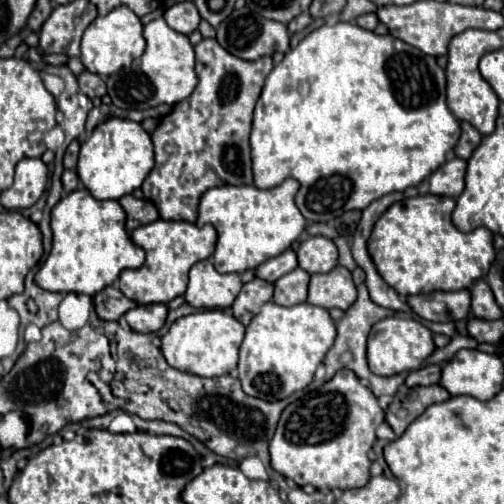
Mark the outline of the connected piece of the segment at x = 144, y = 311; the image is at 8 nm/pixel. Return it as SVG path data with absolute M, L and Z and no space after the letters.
M146 304L146 306L136 306L134 310L128 310L124 318L132 330L146 334L146 332L158 332L164 326L166 312L168 308L164 304Z

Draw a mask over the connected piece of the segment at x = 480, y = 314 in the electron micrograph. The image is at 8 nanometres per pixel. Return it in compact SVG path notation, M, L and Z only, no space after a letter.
M482 278L476 280L468 290L470 290L470 296L472 296L472 302L470 302L472 314L474 314L476 318L496 320L496 318L502 316L502 310L500 310L500 306L496 304L496 300L494 300L494 296L492 296L492 290L488 288L486 280L482 280Z

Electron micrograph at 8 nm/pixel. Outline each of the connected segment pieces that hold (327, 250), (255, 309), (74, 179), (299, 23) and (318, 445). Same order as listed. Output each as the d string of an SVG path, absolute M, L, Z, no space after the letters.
M308 236L300 242L296 252L298 266L308 274L330 272L338 262L338 250L332 240L324 236Z
M254 278L252 282L244 284L238 298L232 304L232 314L238 322L242 322L244 326L250 324L250 320L260 312L262 304L266 304L268 300L272 300L272 284L260 278Z
M64 170L64 174L62 174L62 186L64 186L66 194L72 192L72 190L76 190L80 186L80 180L78 180L78 176L76 176L74 170Z
M302 12L300 16L296 16L296 18L288 24L288 30L290 30L290 34L294 34L294 32L298 32L298 30L306 28L310 22L312 22L312 16L310 16L308 12Z
M338 370L332 380L284 408L270 442L270 464L298 486L310 484L318 490L360 488L370 480L368 452L376 442L374 432L382 422L384 412L374 394L358 382L352 370Z

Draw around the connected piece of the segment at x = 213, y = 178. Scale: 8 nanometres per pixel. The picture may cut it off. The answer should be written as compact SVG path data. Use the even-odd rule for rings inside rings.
M204 38L196 48L196 74L198 86L192 96L174 104L172 110L160 118L160 124L152 132L156 166L148 174L142 184L142 192L148 200L152 200L160 212L162 220L184 220L194 222L198 212L200 196L214 186L224 184L252 184L252 168L250 168L250 126L252 126L252 110L264 86L268 72L272 70L272 58L264 56L258 60L240 60L224 50L216 38Z

